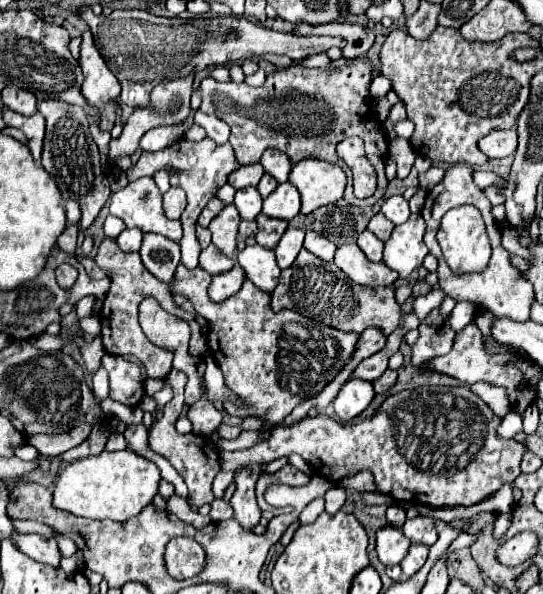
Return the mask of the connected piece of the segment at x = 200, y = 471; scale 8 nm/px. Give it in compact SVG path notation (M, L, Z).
M172 369L164 381L170 385L174 397L166 403L162 419L160 419L156 425L152 425L152 429L150 429L150 449L152 449L154 453L164 455L164 457L172 463L172 467L182 475L182 479L184 479L184 483L188 485L188 491L190 491L188 503L190 503L192 507L202 507L204 503L212 503L212 501L216 499L216 497L212 495L212 481L214 481L216 473L220 471L218 451L214 449L214 445L212 445L206 437L200 437L200 435L194 435L194 433L190 433L190 435L178 435L178 433L176 433L174 423L176 423L176 419L178 419L178 415L180 415L182 405L184 405L186 375L184 375L182 371Z

